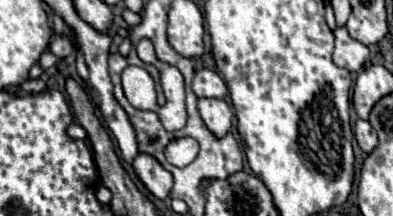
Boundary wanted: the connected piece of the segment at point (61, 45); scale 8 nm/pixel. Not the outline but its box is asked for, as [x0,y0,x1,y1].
[49,37,73,59]

